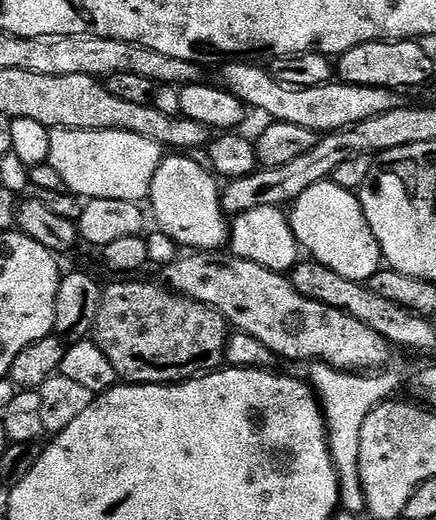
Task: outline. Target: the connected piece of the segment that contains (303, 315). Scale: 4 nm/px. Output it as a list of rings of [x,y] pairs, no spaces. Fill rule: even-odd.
[[[199,250],[193,251],[191,254],[181,255],[174,263],[167,264],[162,270],[162,280],[167,287],[172,291],[177,292],[179,296],[188,296],[194,302],[202,302],[206,306],[210,306],[218,314],[222,314],[225,320],[235,331],[245,332],[250,334],[250,338],[258,338],[258,342],[262,342],[262,346],[266,346],[271,350],[273,357],[279,358],[280,356],[284,360],[308,360],[307,362],[319,362],[321,364],[328,364],[332,368],[337,368],[343,372],[355,372],[357,374],[368,374],[373,370],[380,370],[385,367],[384,364],[391,358],[392,352],[394,352],[393,345],[389,344],[386,338],[382,338],[382,334],[378,334],[378,330],[370,330],[370,326],[364,325],[362,322],[358,322],[358,318],[350,318],[348,312],[342,310],[334,310],[334,306],[322,306],[322,302],[314,302],[312,298],[305,298],[300,294],[298,290],[292,285],[291,279],[287,275],[275,272],[274,270],[264,269],[257,262],[250,262],[243,260],[238,256],[231,254],[225,254],[225,256],[219,251],[215,252],[201,252]]]

